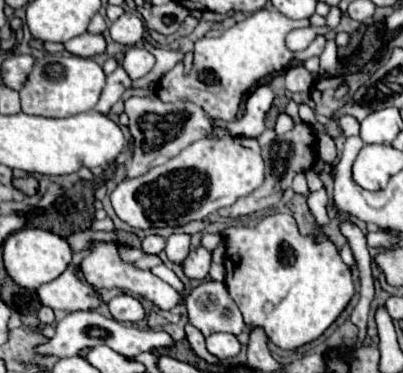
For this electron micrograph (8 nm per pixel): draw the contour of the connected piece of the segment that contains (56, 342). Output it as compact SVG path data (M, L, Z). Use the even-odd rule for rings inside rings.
M73 311L65 319L57 321L55 325L55 337L49 339L49 343L37 347L37 353L51 353L57 357L73 357L77 355L79 349L83 347L97 347L97 345L107 345L115 349L121 355L135 357L141 351L153 351L159 347L171 347L175 341L165 333L165 331L151 331L151 329L139 329L131 323L121 323L115 319L107 319L99 315L97 311Z

